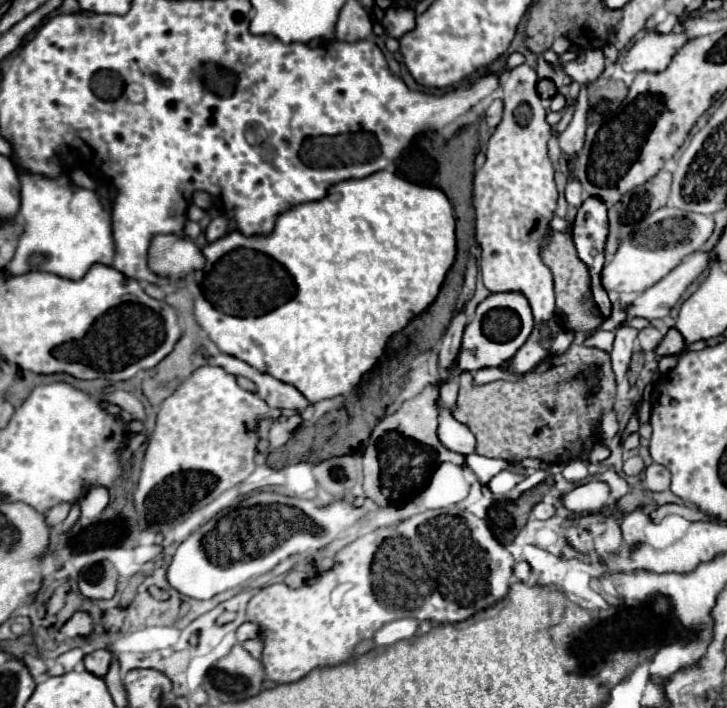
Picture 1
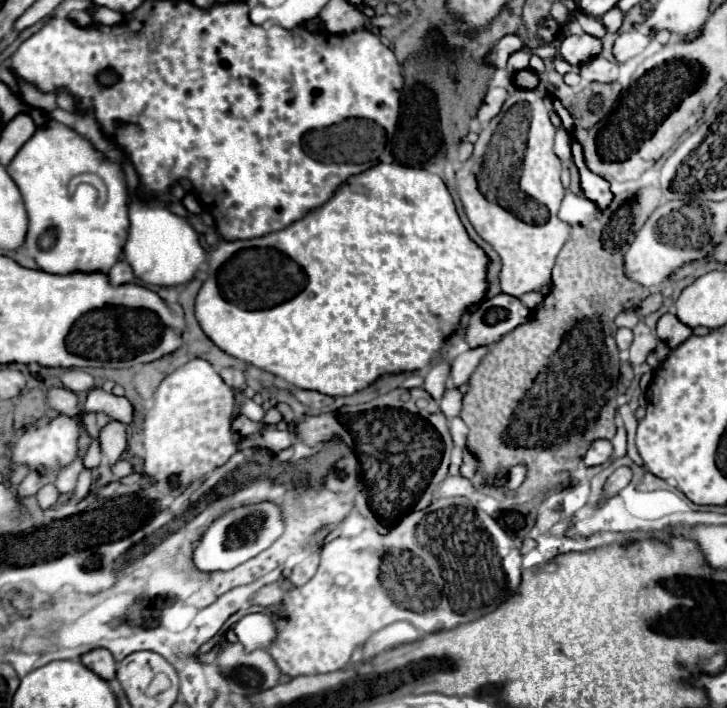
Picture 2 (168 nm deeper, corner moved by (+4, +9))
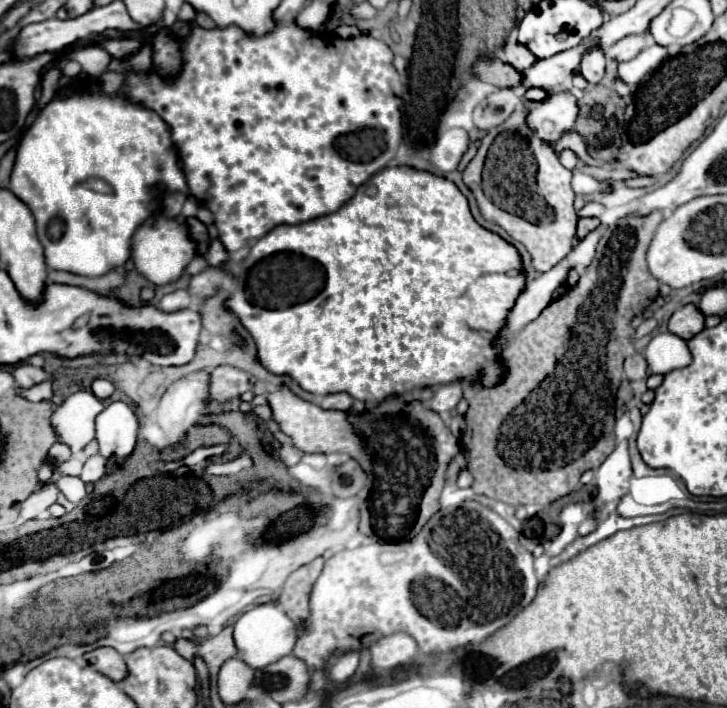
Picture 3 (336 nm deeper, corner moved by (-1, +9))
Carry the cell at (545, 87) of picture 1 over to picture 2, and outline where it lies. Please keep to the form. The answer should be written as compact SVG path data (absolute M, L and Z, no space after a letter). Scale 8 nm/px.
M521 70L513 76L513 82L519 86L519 88L525 88L525 90L533 90L539 86L539 76L533 72L533 70Z

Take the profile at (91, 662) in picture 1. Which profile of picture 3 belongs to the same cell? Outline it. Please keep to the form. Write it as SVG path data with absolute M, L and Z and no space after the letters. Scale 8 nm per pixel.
M96 648L88 654L84 654L84 660L98 670L100 674L112 678L112 680L122 680L126 676L126 662L124 658L114 650L114 648Z

